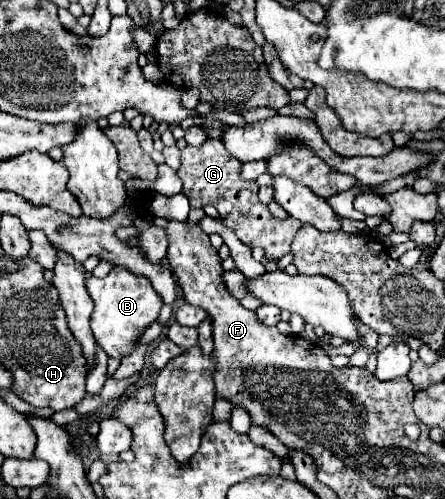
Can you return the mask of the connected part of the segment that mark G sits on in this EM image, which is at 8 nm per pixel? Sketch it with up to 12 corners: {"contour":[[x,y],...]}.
{"contour":[[221,140],[182,149],[178,177],[192,207],[214,205],[270,261],[302,225],[272,217],[256,181]]}

